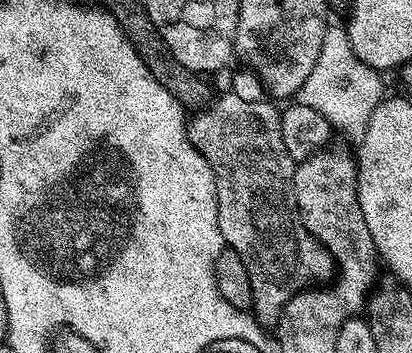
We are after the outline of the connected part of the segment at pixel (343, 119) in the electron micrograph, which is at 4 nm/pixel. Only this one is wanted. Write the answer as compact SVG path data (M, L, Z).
M336 24L329 25L323 34L322 49L306 83L296 95L299 105L314 108L326 115L328 121L346 136L352 146L365 139L366 128L374 108L383 101L385 92L380 80L381 73L358 60L350 44L347 29Z

